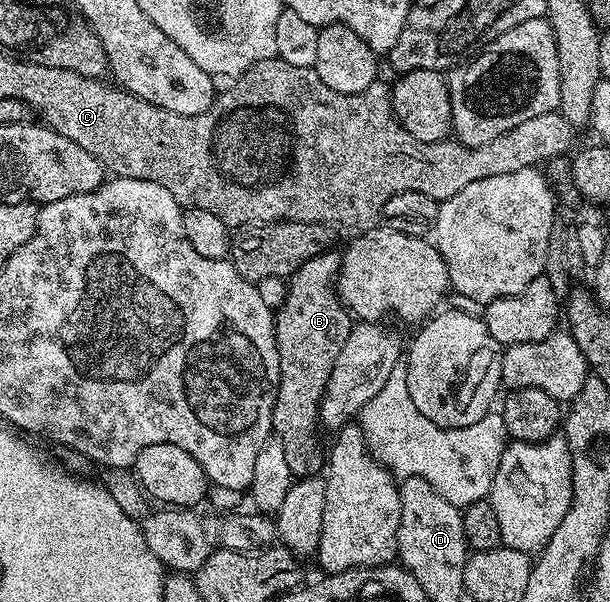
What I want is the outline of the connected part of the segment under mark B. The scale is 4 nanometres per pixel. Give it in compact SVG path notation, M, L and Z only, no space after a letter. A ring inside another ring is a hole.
M333 251L321 253L301 265L288 282L289 290L285 293L285 302L282 303L281 310L278 308L275 313L279 387L273 408L273 433L276 440L281 442L287 467L291 467L294 478L297 479L318 476L326 464L327 453L324 448L321 450L321 437L317 434L317 429L319 430L321 425L321 400L329 382L331 367L335 367L335 359L339 359L339 351L343 351L343 343L347 343L347 335L355 324L350 310L346 309L337 295L335 282L339 266L340 256Z

